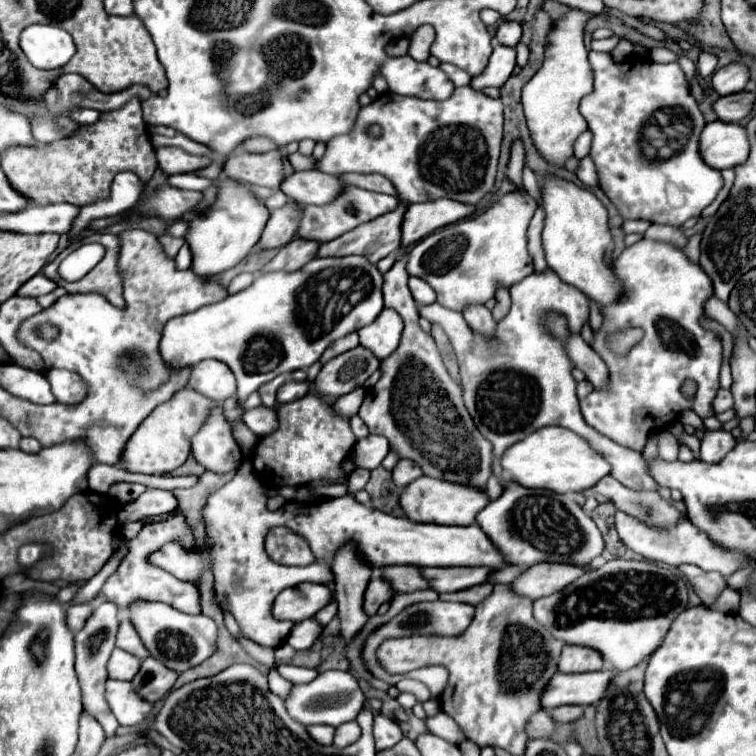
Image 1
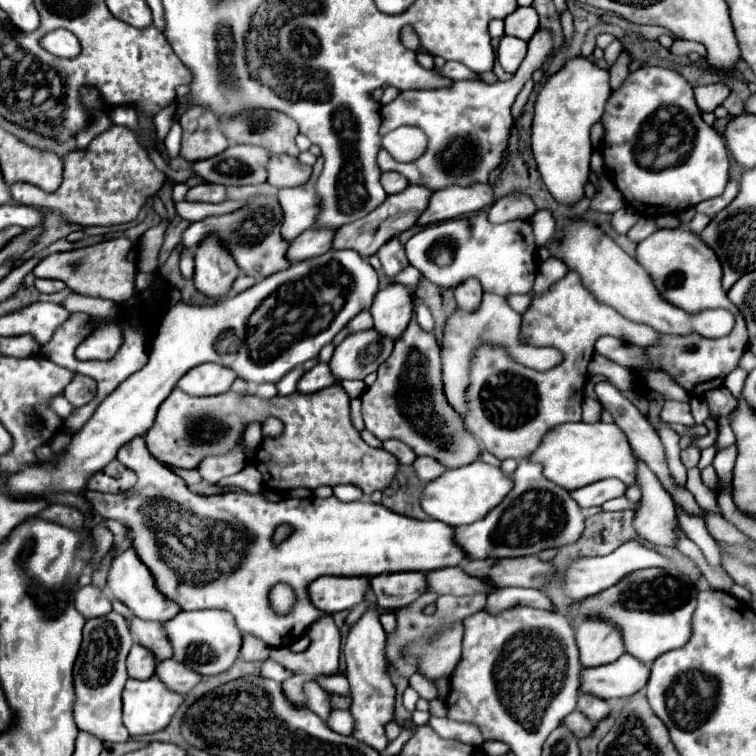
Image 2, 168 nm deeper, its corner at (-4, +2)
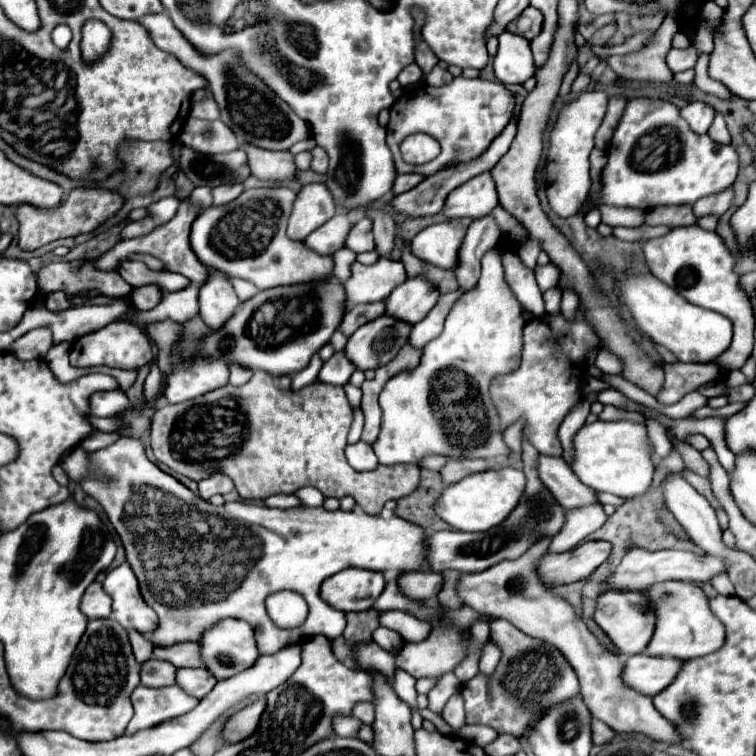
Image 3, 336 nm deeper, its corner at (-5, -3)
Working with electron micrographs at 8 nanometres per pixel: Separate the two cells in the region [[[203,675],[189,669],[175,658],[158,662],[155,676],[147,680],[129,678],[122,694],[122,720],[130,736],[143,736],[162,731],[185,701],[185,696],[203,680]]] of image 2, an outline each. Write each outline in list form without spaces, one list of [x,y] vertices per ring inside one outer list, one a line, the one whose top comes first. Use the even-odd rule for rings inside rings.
[[[175,658],[158,662],[155,676],[159,677],[170,691],[184,696],[187,696],[204,677]]]
[[[153,676],[147,680],[129,678],[122,694],[122,720],[129,735],[143,736],[162,731],[183,705],[185,698],[183,694],[170,691],[159,677]]]

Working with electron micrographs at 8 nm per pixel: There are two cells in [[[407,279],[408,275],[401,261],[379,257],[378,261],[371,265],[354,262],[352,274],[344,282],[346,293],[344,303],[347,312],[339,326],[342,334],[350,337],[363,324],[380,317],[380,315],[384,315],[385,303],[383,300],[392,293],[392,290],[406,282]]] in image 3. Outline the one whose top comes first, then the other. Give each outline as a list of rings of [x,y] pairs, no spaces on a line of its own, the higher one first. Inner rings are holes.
[[[379,257],[371,265],[354,262],[351,276],[344,282],[345,307],[349,309],[356,304],[383,301],[407,279],[406,269],[401,261]]]
[[[384,301],[374,303],[356,304],[347,309],[339,329],[344,336],[350,337],[352,333],[360,328],[363,324],[370,322],[372,319],[384,315],[385,303]]]

